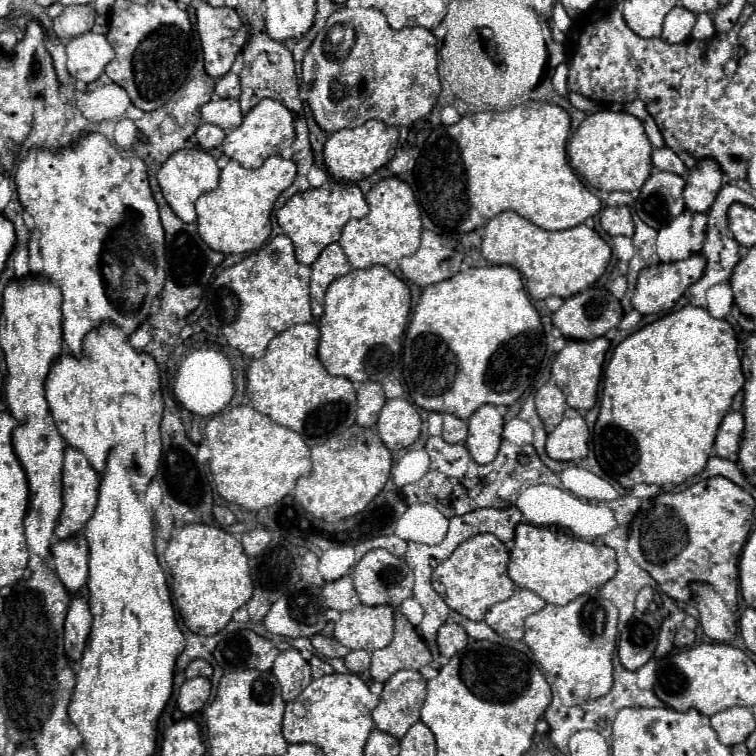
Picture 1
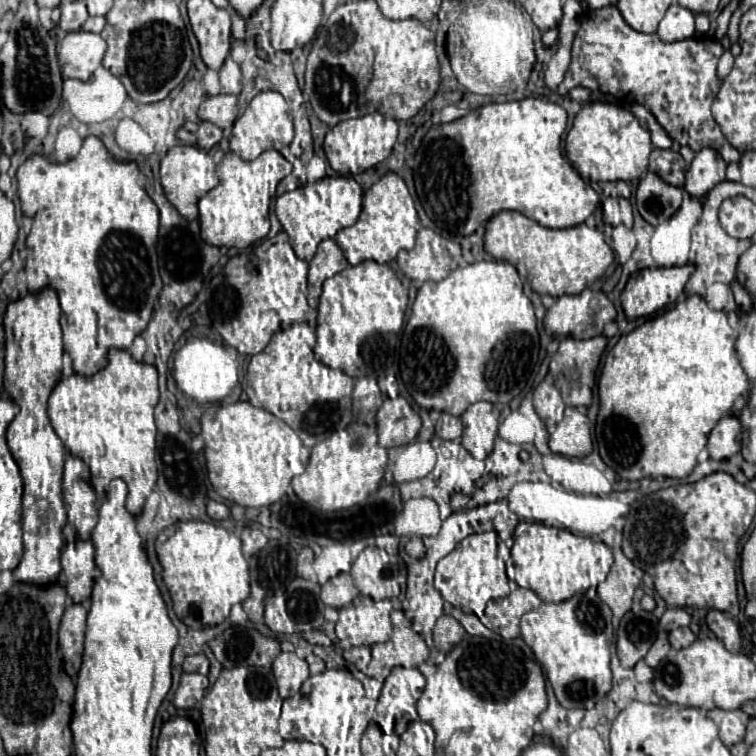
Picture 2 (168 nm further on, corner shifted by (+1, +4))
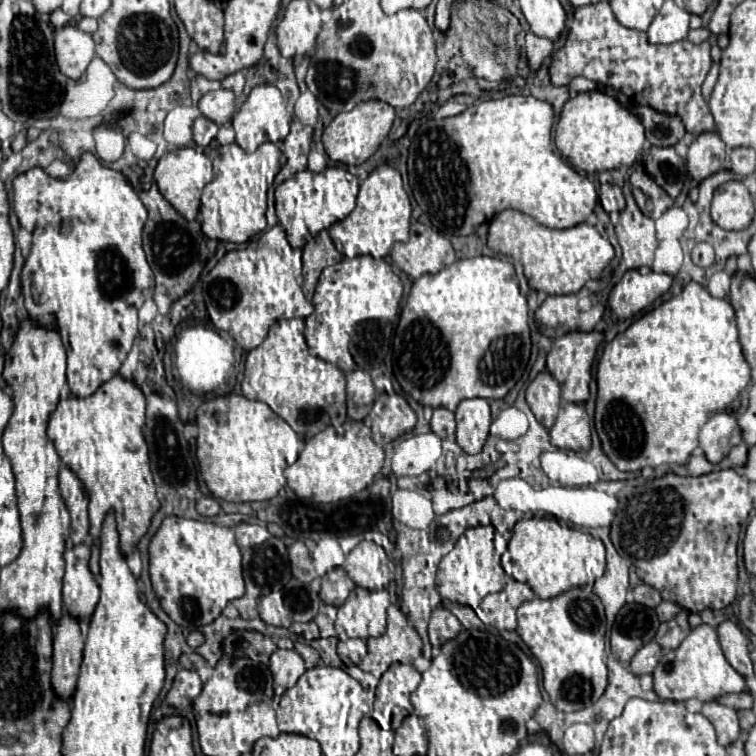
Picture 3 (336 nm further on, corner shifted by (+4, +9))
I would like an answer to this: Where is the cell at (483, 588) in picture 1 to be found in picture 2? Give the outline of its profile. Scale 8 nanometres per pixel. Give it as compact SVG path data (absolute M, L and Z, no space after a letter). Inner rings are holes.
M496 532L470 534L448 556L438 562L434 586L442 594L442 598L454 608L460 608L466 614L484 616L484 608L492 598L504 598L510 594L510 580L505 569L510 557L510 549L498 538Z

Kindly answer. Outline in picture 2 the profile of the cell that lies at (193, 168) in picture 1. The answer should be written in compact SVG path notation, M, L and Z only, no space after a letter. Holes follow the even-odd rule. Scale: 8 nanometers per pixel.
M178 144L168 150L168 154L160 162L160 178L162 178L164 192L168 192L168 202L186 220L198 218L198 200L218 184L212 156L198 146L186 146L186 144Z

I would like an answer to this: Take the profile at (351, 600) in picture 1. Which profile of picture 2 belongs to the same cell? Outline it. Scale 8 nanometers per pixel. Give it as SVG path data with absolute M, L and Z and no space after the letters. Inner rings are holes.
M338 574L330 578L330 582L322 586L322 594L320 594L322 602L332 608L348 606L356 596L358 596L358 588L354 586L350 574Z

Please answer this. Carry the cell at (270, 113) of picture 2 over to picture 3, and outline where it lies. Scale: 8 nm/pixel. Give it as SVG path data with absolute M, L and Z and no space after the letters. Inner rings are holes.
M257 85L251 89L247 101L241 105L241 109L235 113L233 117L233 129L235 129L235 143L245 149L247 153L255 151L261 143L265 141L281 141L287 137L289 133L289 123L291 123L291 115L287 113L285 107L285 97L281 95L279 89L275 89L275 85Z

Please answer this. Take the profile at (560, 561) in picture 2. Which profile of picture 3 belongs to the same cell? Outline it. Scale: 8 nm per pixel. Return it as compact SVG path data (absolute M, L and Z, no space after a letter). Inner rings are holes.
M553 516L541 519L521 519L513 527L507 551L501 557L501 565L507 575L527 583L537 597L557 597L559 593L594 582L605 571L605 547L601 539L595 539L587 531L562 523Z

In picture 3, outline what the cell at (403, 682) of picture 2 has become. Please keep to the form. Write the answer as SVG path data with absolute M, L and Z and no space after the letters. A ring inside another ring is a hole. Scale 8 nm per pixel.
M393 663L379 679L375 707L371 717L381 729L395 731L403 719L413 711L409 695L421 683L421 673L413 665Z

